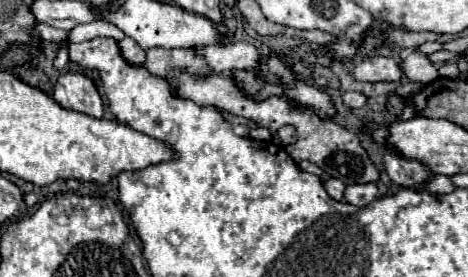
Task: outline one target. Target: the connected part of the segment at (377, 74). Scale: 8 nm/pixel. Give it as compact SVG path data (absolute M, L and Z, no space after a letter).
M371 57L371 59L355 65L351 75L357 81L369 81L369 83L389 81L391 83L391 81L399 81L403 77L403 69L391 57Z

